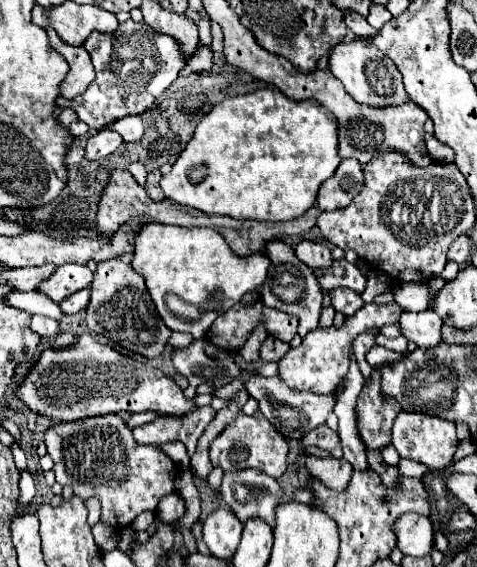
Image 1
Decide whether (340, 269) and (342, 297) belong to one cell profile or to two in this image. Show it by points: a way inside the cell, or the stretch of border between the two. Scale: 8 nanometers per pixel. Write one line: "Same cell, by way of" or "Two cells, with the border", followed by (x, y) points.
Two cells, with the border (330, 293), (330, 291), (336, 290), (337, 288), (345, 287), (350, 288), (351, 290), (355, 290), (355, 292), (361, 294)

